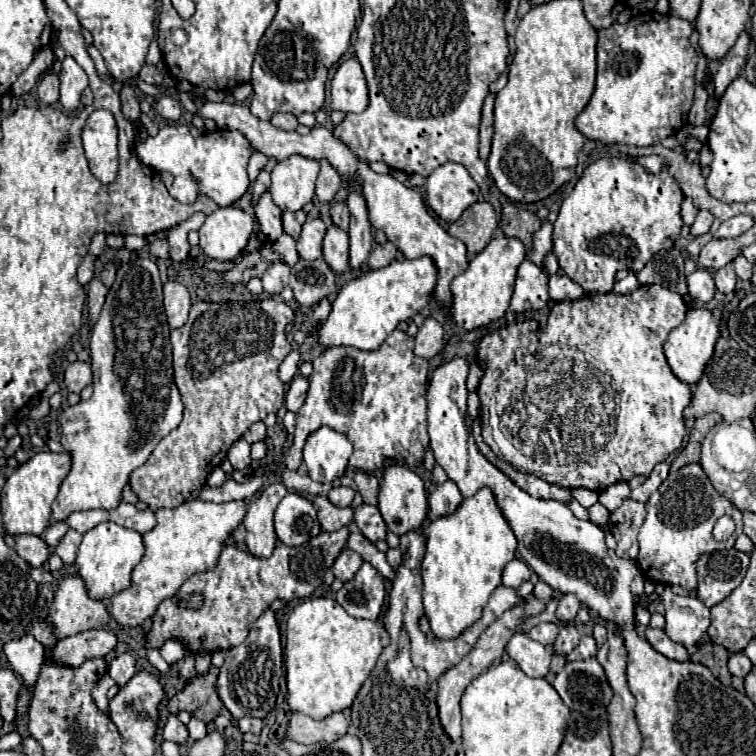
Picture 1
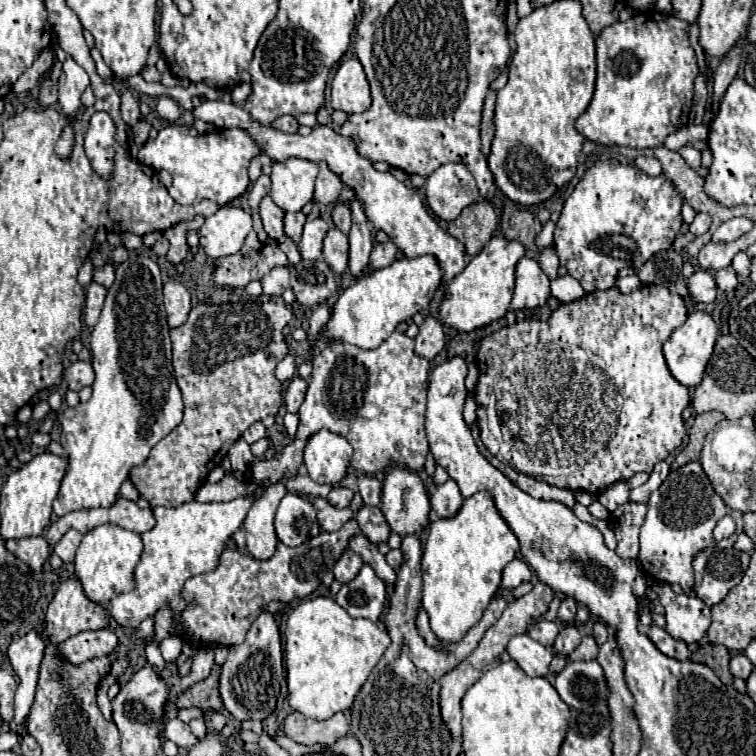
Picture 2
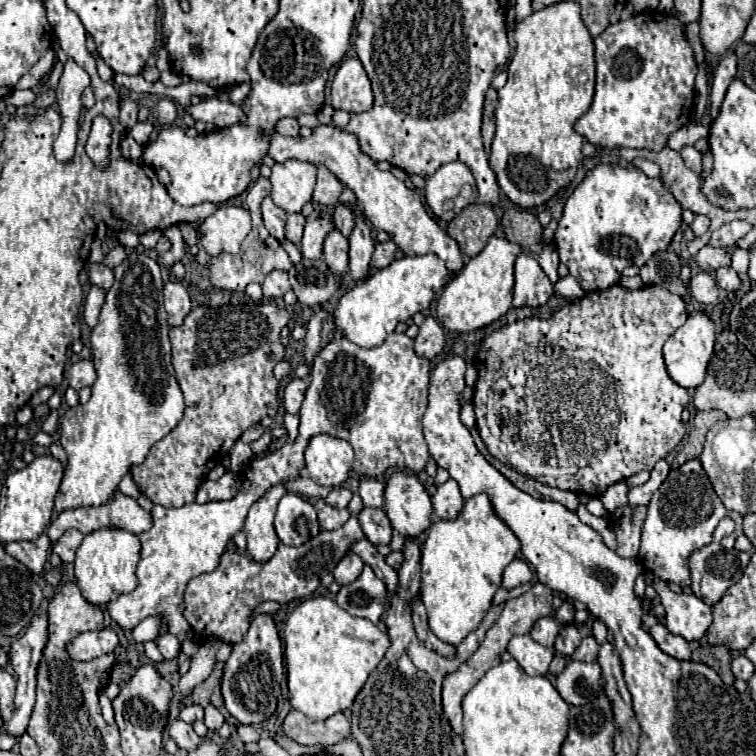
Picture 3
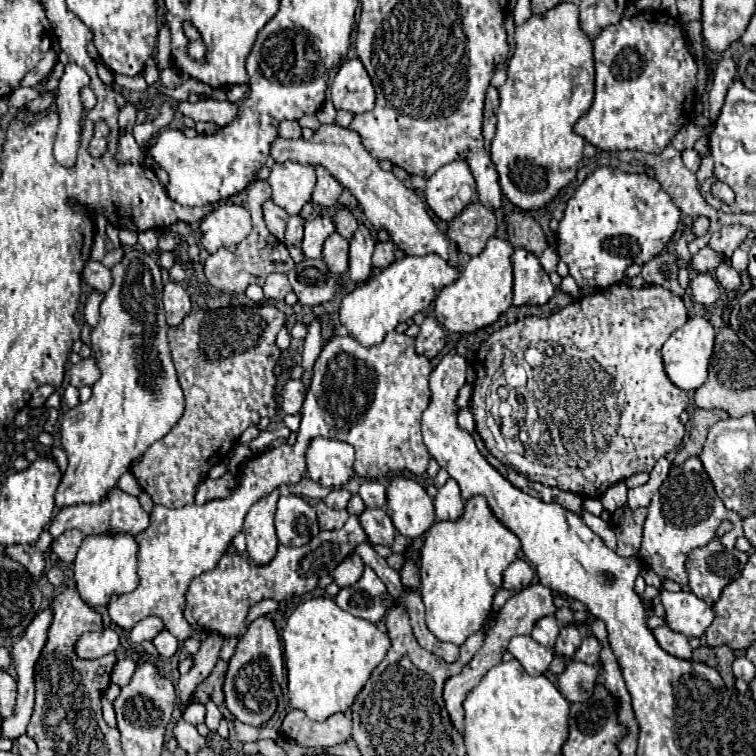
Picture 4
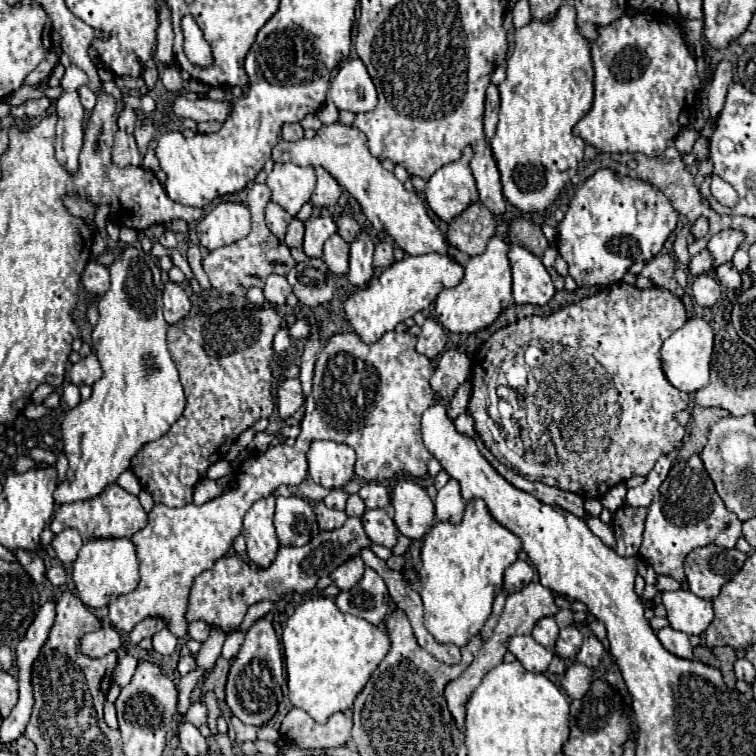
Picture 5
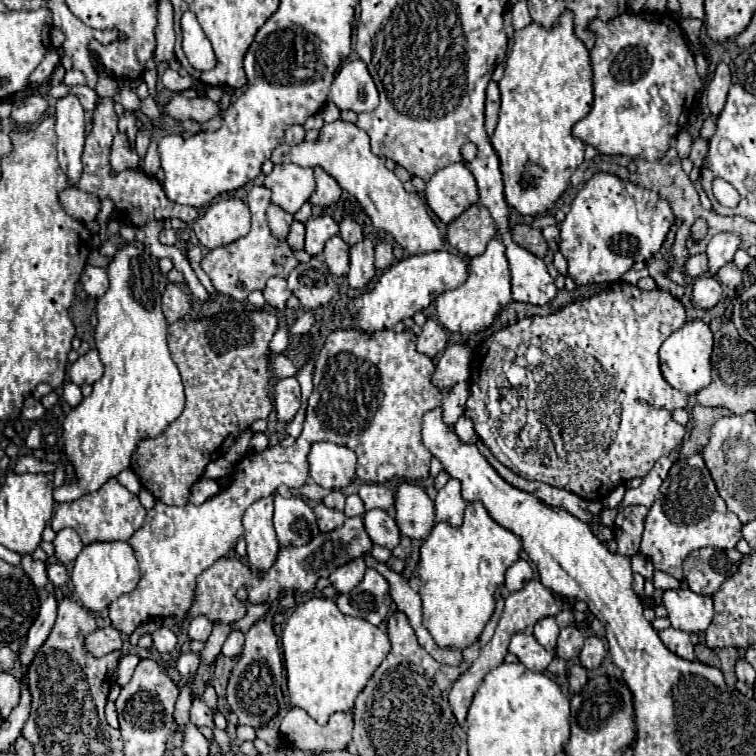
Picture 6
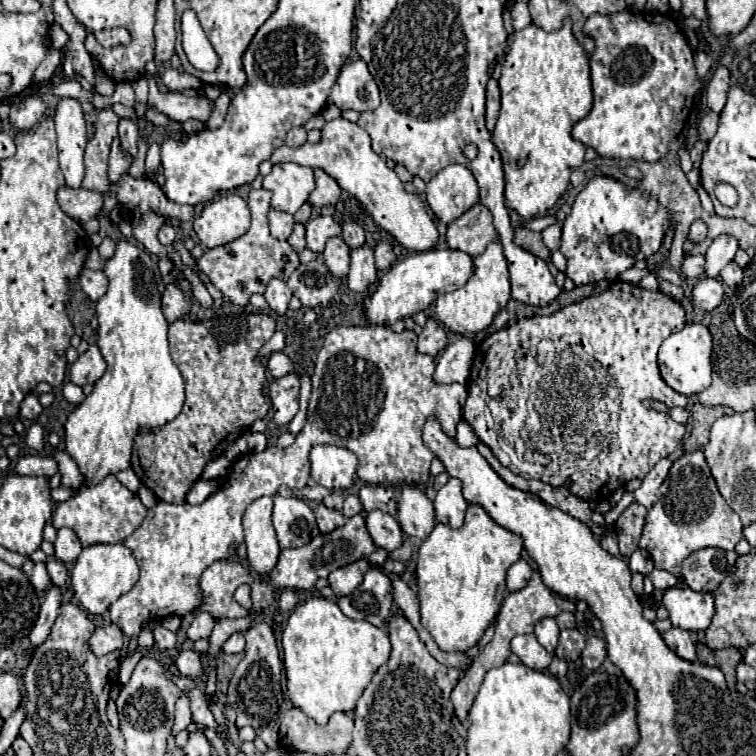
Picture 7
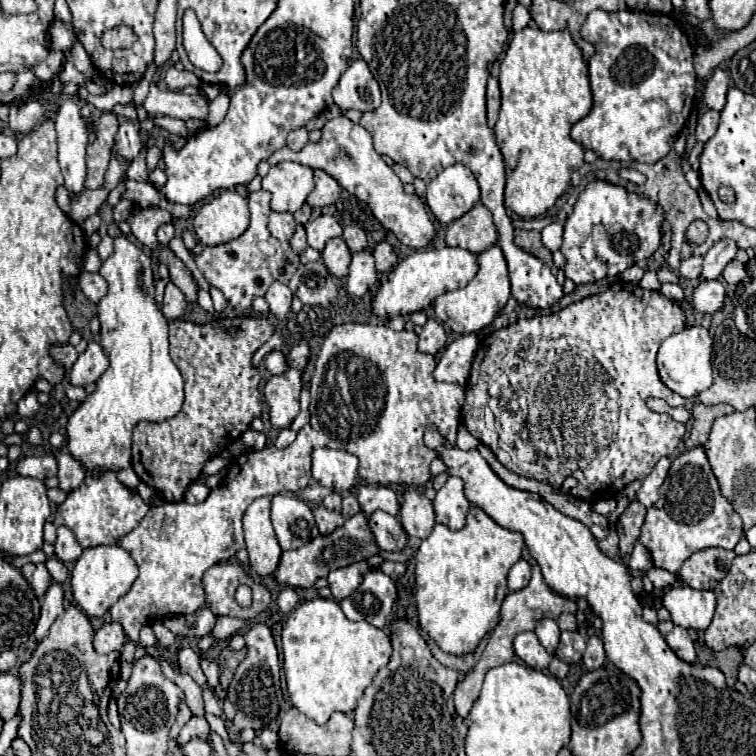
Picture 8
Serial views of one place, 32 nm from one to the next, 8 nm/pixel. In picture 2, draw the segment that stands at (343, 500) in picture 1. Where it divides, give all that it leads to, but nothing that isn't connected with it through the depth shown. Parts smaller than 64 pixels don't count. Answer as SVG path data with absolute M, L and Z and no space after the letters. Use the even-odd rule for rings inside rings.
M334 486L334 488L330 490L330 494L328 494L328 498L326 498L326 500L328 500L332 506L336 506L336 508L346 508L346 506L350 504L352 496L354 496L354 492L352 492L350 488Z

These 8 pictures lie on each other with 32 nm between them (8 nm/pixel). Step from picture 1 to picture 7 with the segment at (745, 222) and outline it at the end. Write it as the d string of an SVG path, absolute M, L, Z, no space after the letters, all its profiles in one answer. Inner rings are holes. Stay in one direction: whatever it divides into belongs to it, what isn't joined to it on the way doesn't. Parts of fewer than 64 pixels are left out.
M718 236L712 246L706 252L706 264L704 274L708 278L718 278L720 270L734 260L734 254L738 250L738 240L732 236Z

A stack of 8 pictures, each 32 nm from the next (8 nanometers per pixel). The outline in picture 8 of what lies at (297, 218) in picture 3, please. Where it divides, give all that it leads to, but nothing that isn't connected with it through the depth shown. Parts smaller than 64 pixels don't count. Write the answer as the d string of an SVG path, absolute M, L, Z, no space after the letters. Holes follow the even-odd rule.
M298 226L296 228L296 234L290 238L290 246L296 254L302 254L306 250L306 232L304 232L304 226Z

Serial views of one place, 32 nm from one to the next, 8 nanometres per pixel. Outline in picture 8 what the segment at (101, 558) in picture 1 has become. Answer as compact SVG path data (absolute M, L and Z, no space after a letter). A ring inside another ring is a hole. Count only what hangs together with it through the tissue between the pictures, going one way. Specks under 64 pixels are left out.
M118 544L86 548L72 570L72 594L74 594L74 600L88 616L98 618L98 616L104 616L108 608L130 590L136 576L138 576L136 562Z

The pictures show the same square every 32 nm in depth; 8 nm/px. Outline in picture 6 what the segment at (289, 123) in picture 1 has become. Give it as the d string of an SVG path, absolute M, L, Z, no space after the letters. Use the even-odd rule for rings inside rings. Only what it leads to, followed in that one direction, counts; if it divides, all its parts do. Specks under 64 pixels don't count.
M290 126L290 128L286 130L286 142L288 142L290 146L304 142L304 136L306 136L306 132L304 132L302 126Z

